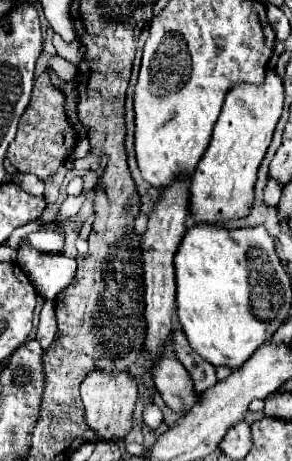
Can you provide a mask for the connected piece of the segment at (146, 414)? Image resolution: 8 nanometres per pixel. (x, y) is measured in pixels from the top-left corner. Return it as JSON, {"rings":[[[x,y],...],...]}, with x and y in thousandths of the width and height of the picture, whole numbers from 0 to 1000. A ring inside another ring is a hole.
{"rings":[[[503,874],[490,883],[490,918],[503,926],[517,926],[524,935],[558,918],[558,900],[551,900],[551,887],[531,879],[531,874]]]}

